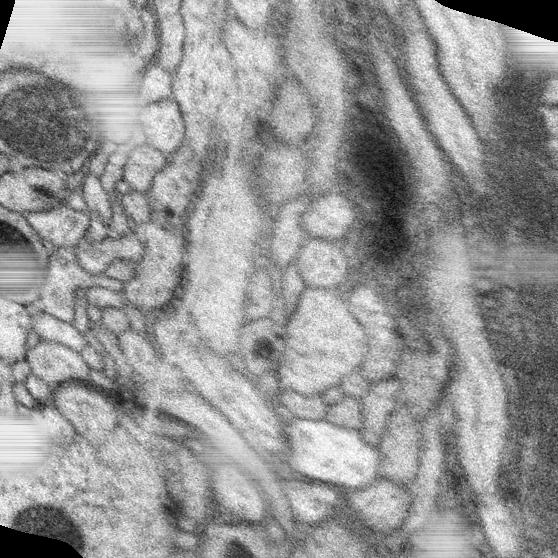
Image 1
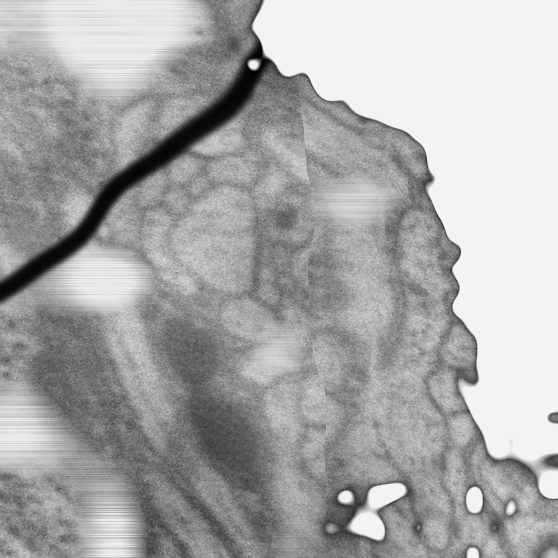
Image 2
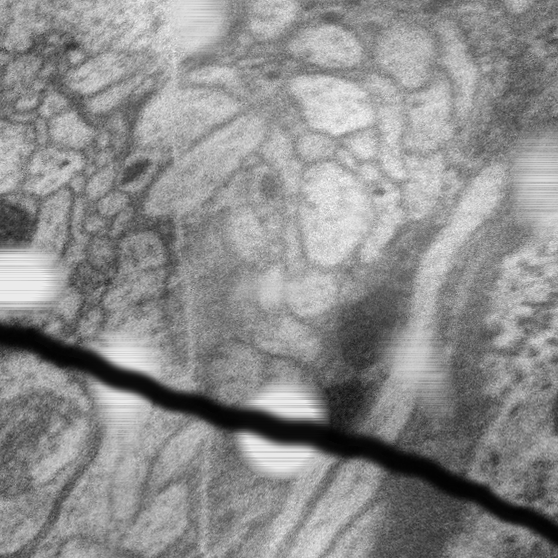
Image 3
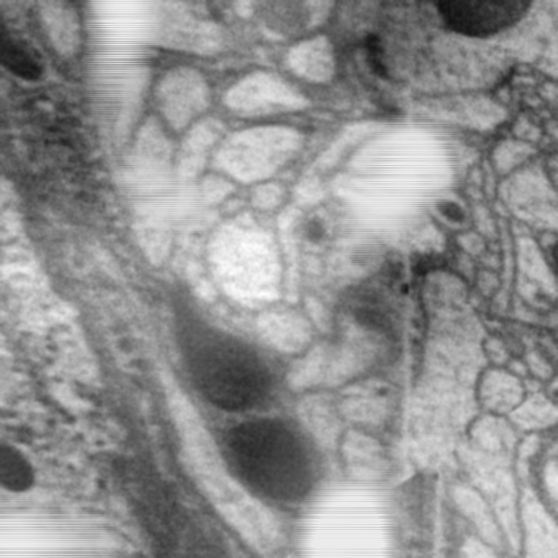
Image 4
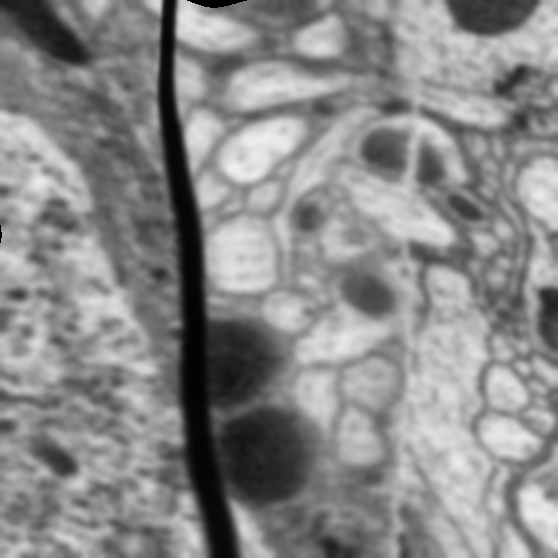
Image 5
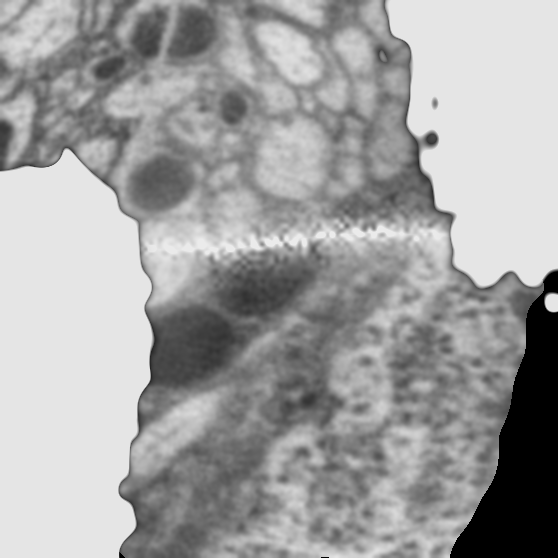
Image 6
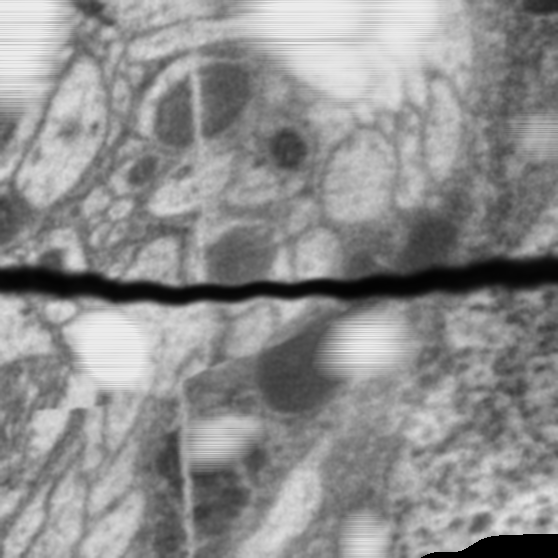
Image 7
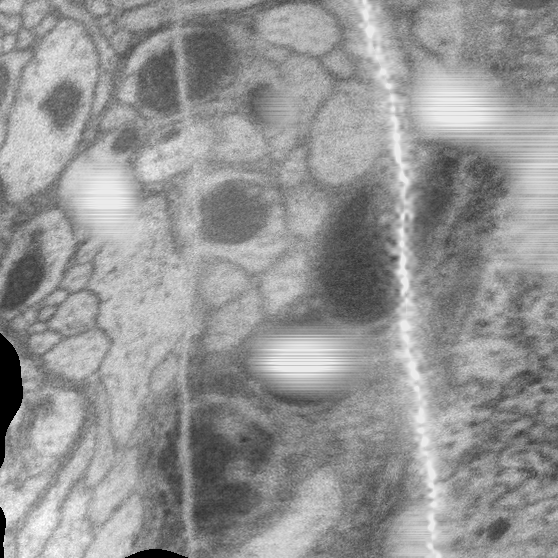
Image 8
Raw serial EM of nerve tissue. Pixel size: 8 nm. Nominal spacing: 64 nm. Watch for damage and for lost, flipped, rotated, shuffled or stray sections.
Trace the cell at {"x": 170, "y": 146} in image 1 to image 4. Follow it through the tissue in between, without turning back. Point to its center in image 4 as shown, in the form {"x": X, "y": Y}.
{"x": 529, "y": 410}

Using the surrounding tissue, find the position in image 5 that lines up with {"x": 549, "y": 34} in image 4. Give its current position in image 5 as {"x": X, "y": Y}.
{"x": 553, "y": 36}

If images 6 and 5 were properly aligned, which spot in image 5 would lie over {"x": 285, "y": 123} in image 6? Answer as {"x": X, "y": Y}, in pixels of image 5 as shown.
{"x": 254, "y": 222}

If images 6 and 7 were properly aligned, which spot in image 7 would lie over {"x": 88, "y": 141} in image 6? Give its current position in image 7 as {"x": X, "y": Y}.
{"x": 150, "y": 242}

